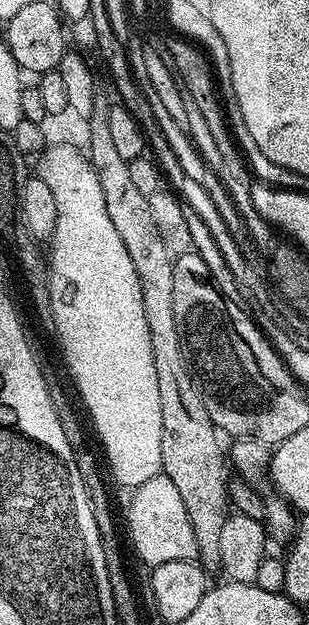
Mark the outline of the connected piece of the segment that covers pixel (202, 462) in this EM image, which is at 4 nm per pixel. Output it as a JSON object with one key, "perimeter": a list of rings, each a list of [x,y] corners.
{"perimeter":[[[98,95],[95,99],[95,107],[93,108],[93,115],[88,122],[89,125],[89,149],[87,148],[87,156],[93,165],[95,175],[99,175],[99,185],[103,187],[103,197],[107,203],[107,213],[111,215],[111,223],[115,223],[115,229],[119,231],[119,237],[123,239],[123,245],[127,247],[127,251],[131,255],[131,263],[135,265],[135,275],[139,277],[139,287],[143,295],[143,315],[147,315],[147,331],[151,331],[151,351],[155,359],[155,375],[159,379],[159,407],[163,415],[163,427],[161,428],[161,473],[171,479],[171,483],[175,483],[175,487],[179,491],[179,496],[182,497],[183,503],[187,507],[187,519],[191,519],[191,531],[195,531],[195,539],[197,540],[197,557],[200,564],[206,570],[214,571],[220,570],[221,560],[219,559],[219,534],[223,532],[223,523],[229,518],[231,506],[229,504],[229,480],[231,477],[231,469],[227,464],[227,445],[223,440],[222,434],[219,432],[216,423],[211,419],[211,415],[207,415],[207,407],[203,403],[203,395],[197,389],[197,384],[193,381],[193,377],[189,374],[189,364],[185,362],[185,356],[181,350],[179,343],[179,331],[175,327],[175,311],[173,309],[173,302],[171,296],[171,287],[175,287],[175,275],[173,274],[173,262],[175,260],[174,254],[167,251],[167,246],[163,243],[163,238],[159,235],[159,230],[155,227],[155,219],[151,216],[151,203],[147,197],[136,189],[131,179],[131,167],[129,162],[123,159],[123,155],[119,155],[119,150],[114,146],[111,140],[111,131],[107,127],[107,115],[109,114],[109,106],[111,104],[110,98],[105,98],[105,95]]]}

